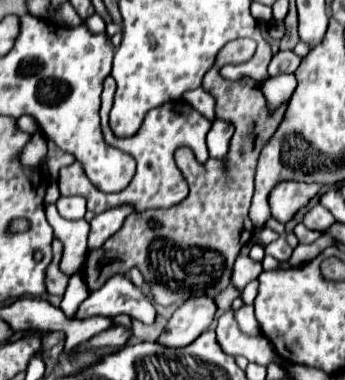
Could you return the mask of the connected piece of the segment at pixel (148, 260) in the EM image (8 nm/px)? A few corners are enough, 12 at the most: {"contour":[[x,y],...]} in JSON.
{"contour":[[249,78],[203,88],[223,160],[177,148],[189,196],[87,252],[87,288],[139,268],[153,302],[231,284],[259,152],[285,118]]}

